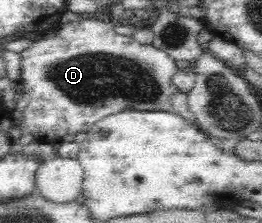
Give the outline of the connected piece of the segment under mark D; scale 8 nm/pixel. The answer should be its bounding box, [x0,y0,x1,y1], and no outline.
[16,19,195,144]

